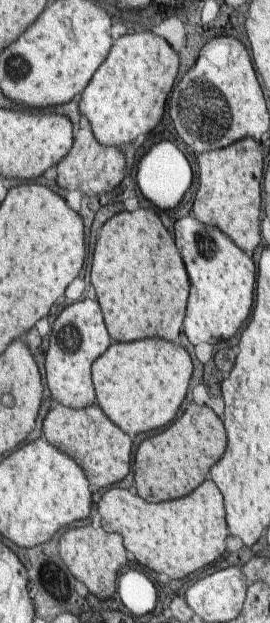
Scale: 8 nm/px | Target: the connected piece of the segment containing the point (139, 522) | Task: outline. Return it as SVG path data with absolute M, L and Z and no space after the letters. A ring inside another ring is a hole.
M205 480L191 494L180 499L161 503L147 502L128 490L114 488L109 490L100 500L98 511L102 515L102 528L111 533L123 536L128 552L134 554L136 561L146 565L156 573L164 573L172 580L186 578L189 574L209 566L224 554L226 538L228 538L227 520L224 520L223 494L214 482Z

